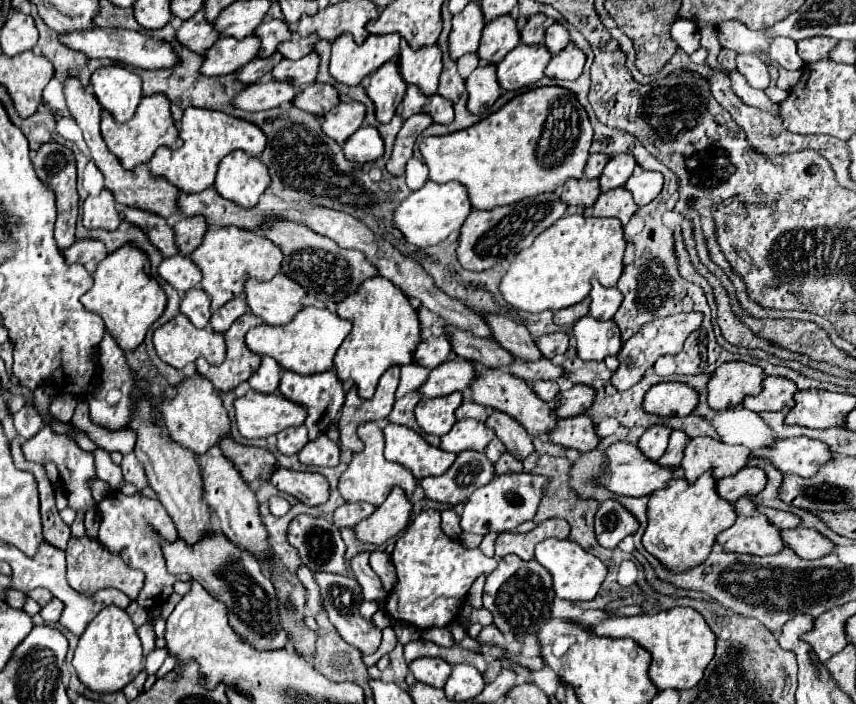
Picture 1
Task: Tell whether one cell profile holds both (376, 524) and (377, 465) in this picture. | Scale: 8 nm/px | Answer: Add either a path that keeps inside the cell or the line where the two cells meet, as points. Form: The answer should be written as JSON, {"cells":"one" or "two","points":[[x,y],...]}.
{"cells":"two","points":[[375,507],[381,506],[395,487],[402,489],[406,496],[411,499]]}

